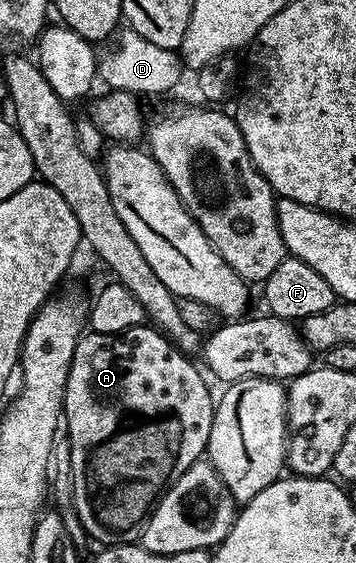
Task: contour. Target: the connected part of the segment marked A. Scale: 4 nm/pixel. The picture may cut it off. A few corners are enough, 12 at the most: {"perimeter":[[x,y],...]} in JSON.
{"perimeter":[[149,324],[77,341],[73,507],[137,542],[215,398]]}

